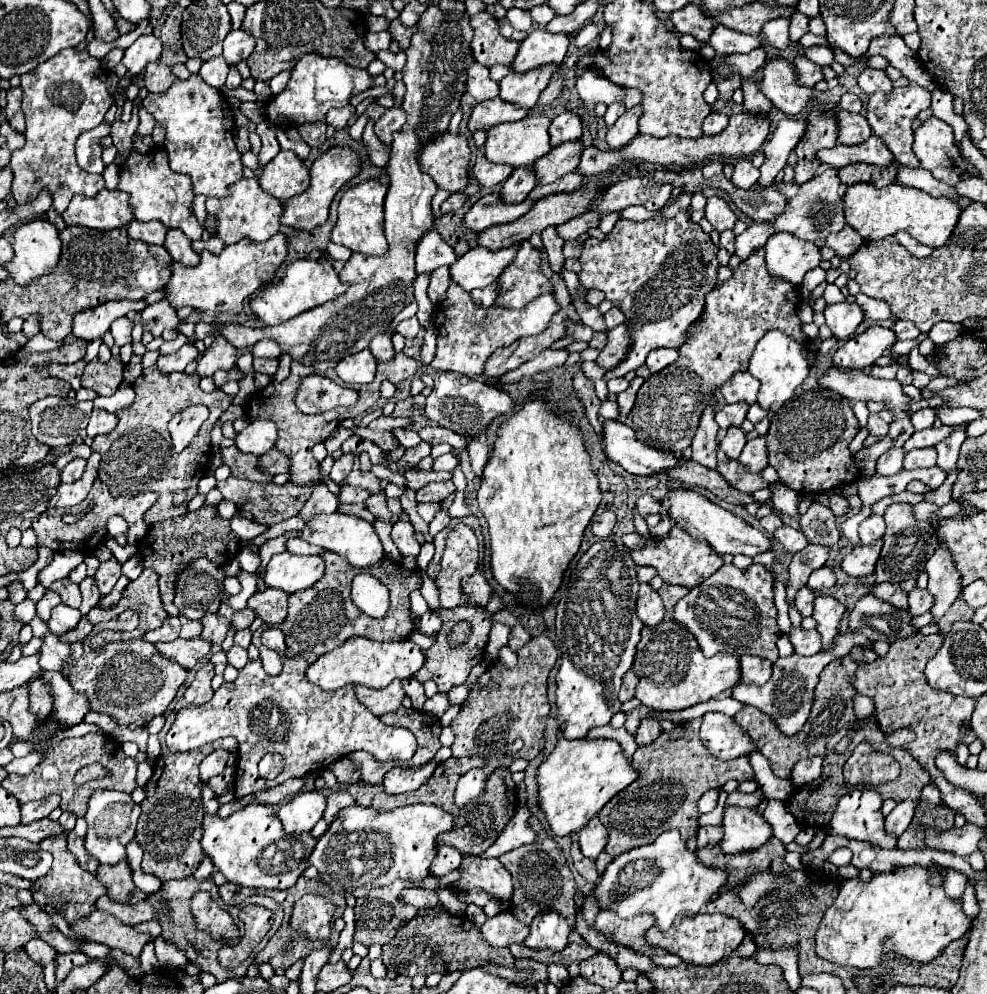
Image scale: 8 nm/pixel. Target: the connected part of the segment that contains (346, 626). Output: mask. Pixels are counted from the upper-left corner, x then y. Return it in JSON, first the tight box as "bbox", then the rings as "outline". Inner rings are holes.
{"bbox":[279,552,421,656],"outline":[[[325,552],[323,554],[325,560],[325,576],[309,588],[309,594],[303,592],[295,592],[289,598],[289,614],[287,618],[279,624],[279,628],[285,632],[285,642],[287,648],[295,650],[295,652],[303,652],[303,650],[311,650],[317,656],[335,650],[337,646],[341,646],[347,638],[351,636],[365,636],[377,642],[397,642],[397,640],[405,640],[411,634],[411,616],[409,616],[409,594],[411,590],[421,586],[421,578],[417,574],[417,570],[413,572],[405,572],[405,568],[389,558],[379,560],[375,566],[371,568],[355,568],[351,566],[345,558],[339,558],[339,554],[333,552]],[[361,572],[371,572],[375,578],[379,578],[391,592],[391,604],[387,614],[381,620],[373,620],[369,618],[365,612],[361,612],[353,600],[351,600],[351,580],[355,574]]]}

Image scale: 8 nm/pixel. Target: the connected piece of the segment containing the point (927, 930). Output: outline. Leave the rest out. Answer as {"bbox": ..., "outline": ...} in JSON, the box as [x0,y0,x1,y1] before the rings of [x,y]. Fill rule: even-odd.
{"bbox":[815,866,971,970],"outline":[[[907,866],[907,868],[893,870],[893,872],[875,874],[875,878],[871,878],[869,882],[863,882],[859,878],[845,880],[841,884],[839,896],[825,910],[825,914],[819,922],[819,928],[815,932],[817,954],[823,954],[829,962],[837,962],[841,966],[855,966],[859,970],[873,968],[873,966],[879,966],[883,962],[883,954],[887,954],[887,952],[883,952],[883,946],[881,946],[883,938],[891,938],[893,952],[907,960],[931,962],[937,956],[941,956],[943,950],[953,940],[959,940],[969,930],[971,918],[963,912],[961,898],[959,900],[947,898],[943,886],[929,886],[929,878],[931,878],[931,868]]]}

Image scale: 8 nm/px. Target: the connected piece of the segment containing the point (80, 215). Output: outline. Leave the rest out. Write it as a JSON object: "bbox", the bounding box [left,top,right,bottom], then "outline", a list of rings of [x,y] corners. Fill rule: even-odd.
{"bbox":[63,188,133,230],"outline":[[[103,188],[93,198],[75,196],[63,214],[67,226],[87,226],[95,230],[113,230],[127,226],[133,220],[127,194],[121,190]]]}

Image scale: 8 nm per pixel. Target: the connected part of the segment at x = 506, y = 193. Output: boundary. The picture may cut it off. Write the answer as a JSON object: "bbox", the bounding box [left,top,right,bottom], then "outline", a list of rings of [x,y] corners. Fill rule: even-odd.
{"bbox":[501,166,537,202],"outline":[[[531,166],[527,168],[515,168],[515,172],[511,174],[511,178],[501,186],[501,198],[503,202],[523,202],[529,192],[537,186],[535,182],[535,170],[531,170]]]}

